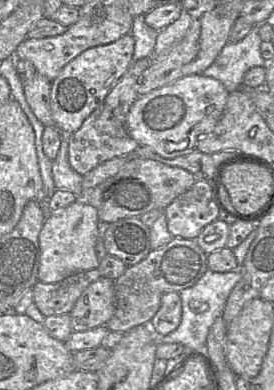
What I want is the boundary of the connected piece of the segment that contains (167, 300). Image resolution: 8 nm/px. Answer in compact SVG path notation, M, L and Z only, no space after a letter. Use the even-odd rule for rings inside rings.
M167 292L161 298L158 312L150 321L150 327L158 337L163 337L178 328L182 319L182 302L178 292Z

